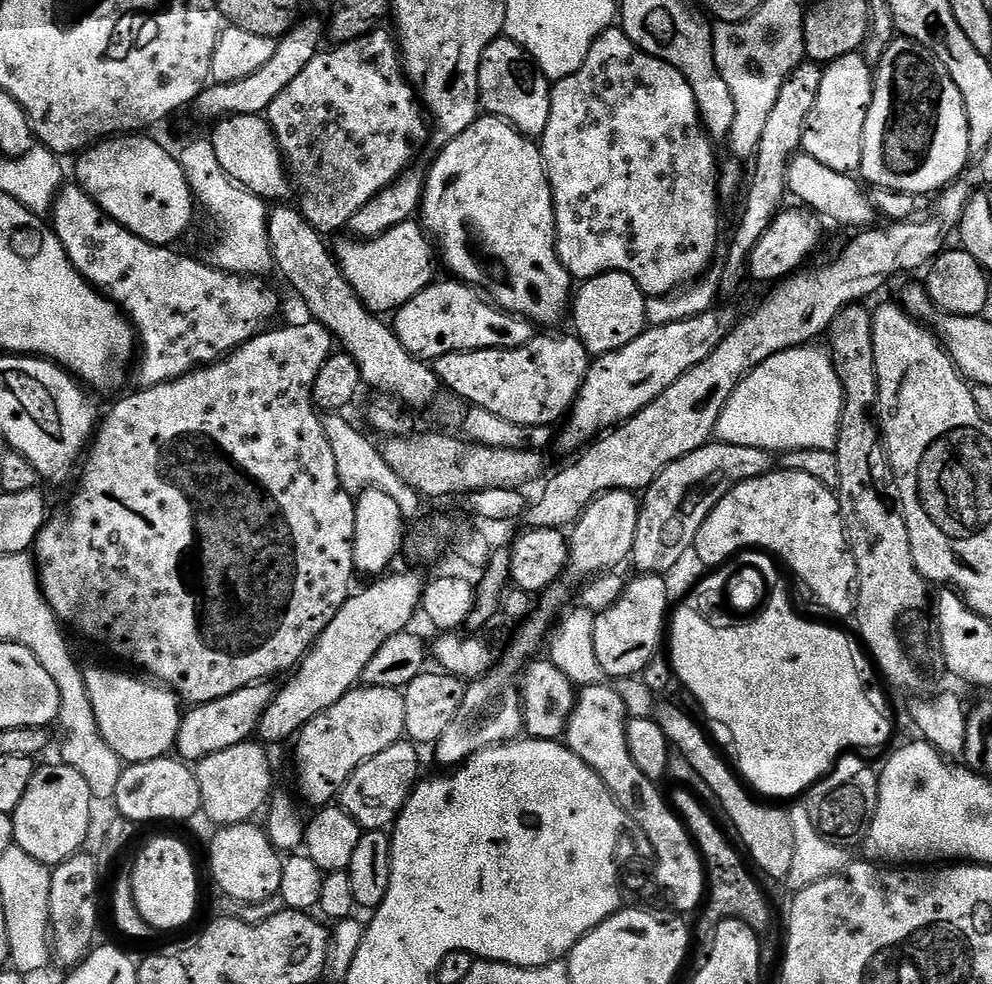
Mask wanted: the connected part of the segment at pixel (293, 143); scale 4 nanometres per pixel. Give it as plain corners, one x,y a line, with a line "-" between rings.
377,30
358,38
354,42
329,47
329,52
327,50
317,52
314,59
306,66
306,70
302,70
302,74
298,74
298,78
294,78
294,82
290,82
290,86
286,86
286,90
282,90
282,94
278,94
268,106
266,119
272,128
272,133
276,136
276,145
280,147
280,154
286,161
286,172
290,177
294,196
296,192
297,201
295,200
295,203
298,205
306,223
314,226
317,232
321,234
336,232
339,228
341,230
347,229
350,218
354,218
354,214
358,214
358,210
362,210
362,206
366,206
366,202
370,202
370,198
377,196
386,186
390,186
398,177
409,171
411,164
408,163
412,160
412,148
418,147
423,142
428,128
430,132
430,124
426,119
425,109
422,107
412,85
408,83
407,76
404,75
404,66
400,59
400,49
396,43
395,35
391,31
384,31

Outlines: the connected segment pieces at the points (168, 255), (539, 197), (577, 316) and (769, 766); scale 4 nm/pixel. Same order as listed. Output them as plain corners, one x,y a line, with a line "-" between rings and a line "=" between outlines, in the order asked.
68,182
61,187
52,204
50,228
58,242
62,242
76,272
82,274
84,280
100,295
108,297
132,321
138,341
138,360
140,356
140,365
136,368
140,388
153,388
177,380
196,368
223,360
235,348
265,331
272,322
268,320
274,319
280,308
280,296
267,284
267,279
223,272
211,263
203,264
192,256
175,252
175,247
151,244
138,238
118,221
108,217
79,183
=
481,115
470,127
462,130
462,134
451,137
448,144
436,156
428,176
423,177
424,199
420,202
419,219
422,227
429,237
438,245
442,253
442,264
449,268
455,279
477,289
483,290
490,297
491,303
513,316
524,316
531,320
533,325
556,324
560,319
565,319
570,308
570,297
574,292
574,281
556,253
556,219
554,218
554,202
552,201
552,187
548,184
548,171
544,169
544,156
540,152
539,143
535,139
517,132
507,120
501,120
499,116
=
603,272
593,280
585,280
575,289
574,303
570,308
570,320
576,323
575,335
584,343
584,349
593,357
604,356
618,350
646,331
648,300
630,274
=
784,592
772,596
772,608
768,608
764,620
740,624
740,628
716,628
692,604
700,604
700,600
685,595
670,616
672,668
700,703
701,710
728,731
736,747
735,767
761,797
784,802
780,800
806,791
819,776
826,775
843,752
851,748
880,748
891,738
892,720
888,717
885,689
876,688
878,677
868,673
868,664
860,660
860,652
844,636
836,636
828,628
812,628
812,624
800,624
796,616
788,616

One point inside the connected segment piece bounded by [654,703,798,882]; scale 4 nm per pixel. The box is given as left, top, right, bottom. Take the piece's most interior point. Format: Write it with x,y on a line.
767,834

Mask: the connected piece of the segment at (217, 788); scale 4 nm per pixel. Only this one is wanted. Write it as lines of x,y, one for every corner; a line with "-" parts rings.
245,742
238,746
230,746
230,750
218,750
218,754
210,754
195,765
194,771
200,791
200,807
203,815
208,815
216,826
247,824
255,821
259,812
261,815
265,811
274,792
274,786
272,786
272,764
268,761
263,747
265,748
265,745
260,742

